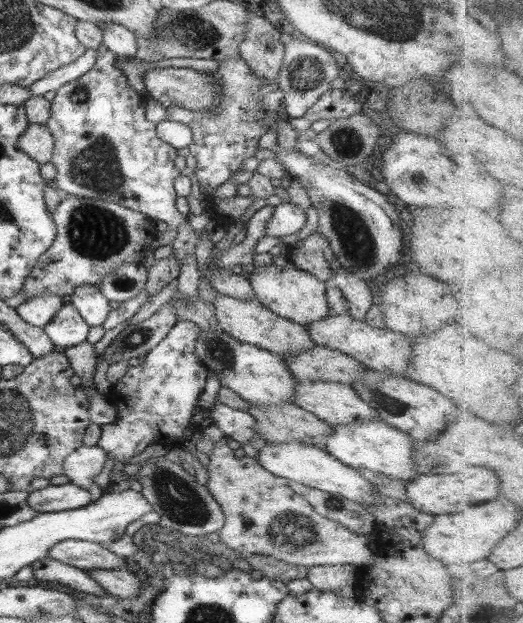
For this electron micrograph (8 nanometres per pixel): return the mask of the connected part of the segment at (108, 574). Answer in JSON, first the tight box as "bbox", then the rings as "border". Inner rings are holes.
{"bbox":[85,567,143,599],"border":[[[127,567],[123,569],[93,569],[93,571],[85,570],[85,572],[113,597],[135,599],[143,587],[141,579]]]}

